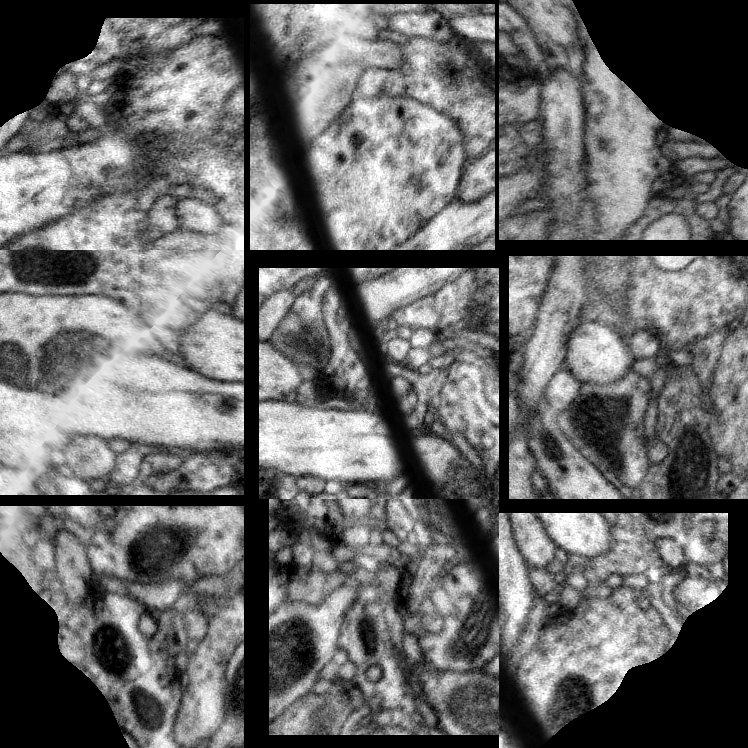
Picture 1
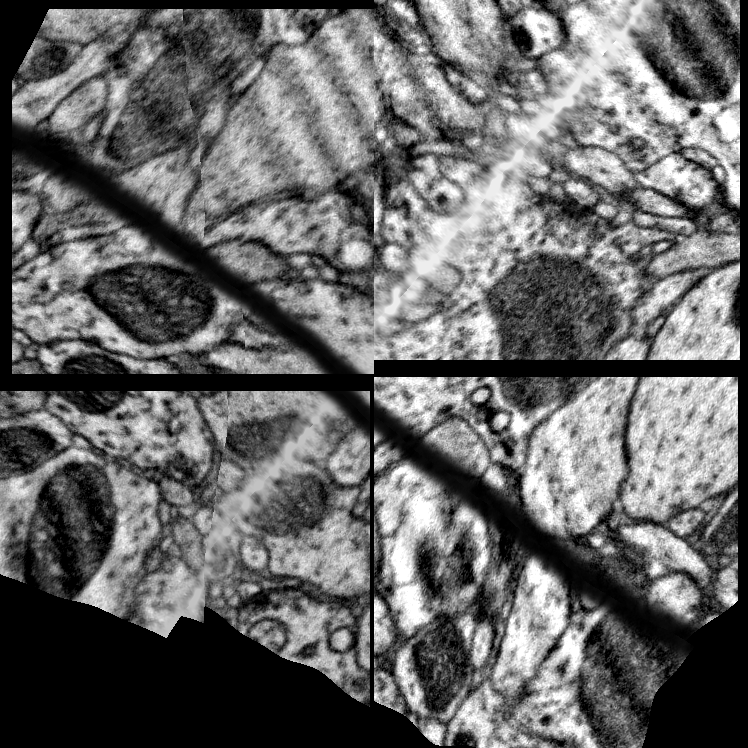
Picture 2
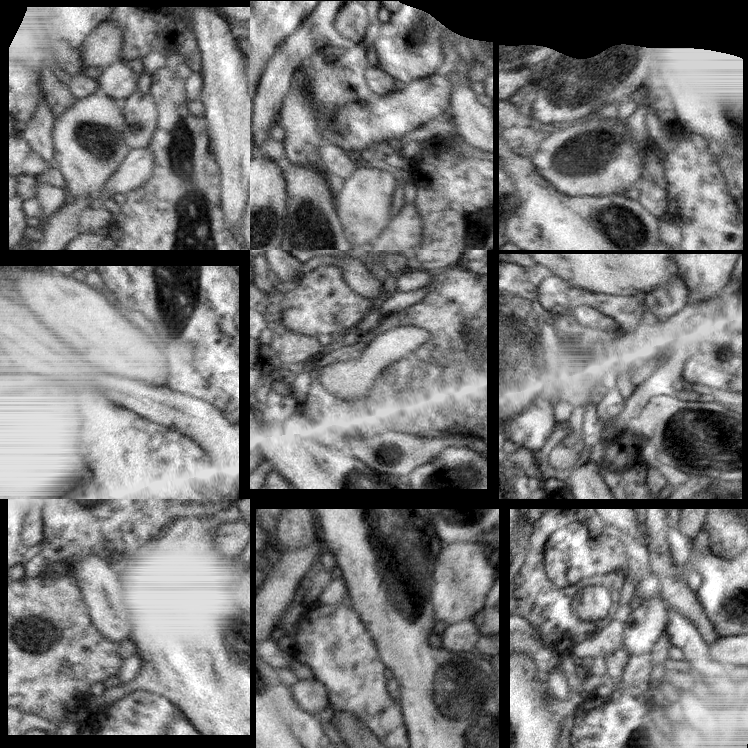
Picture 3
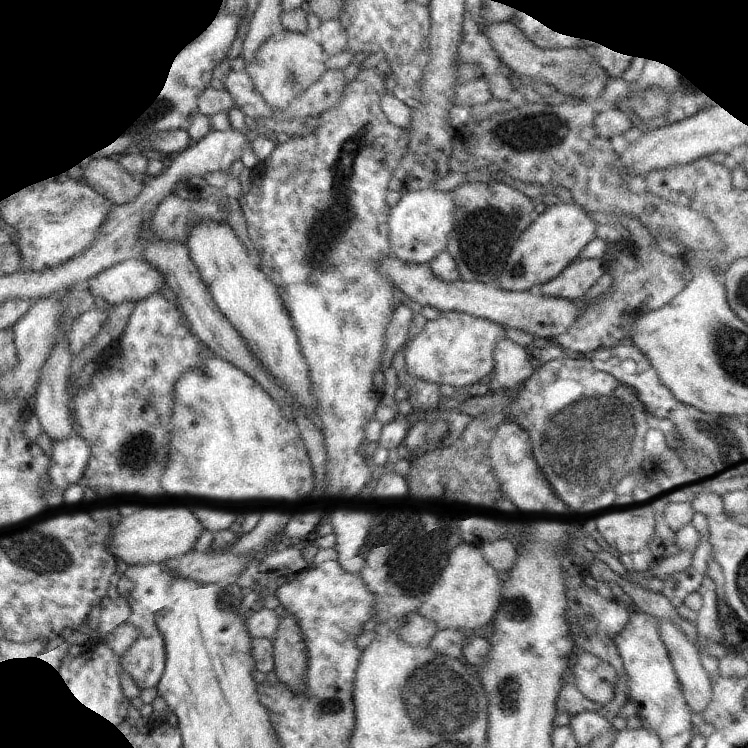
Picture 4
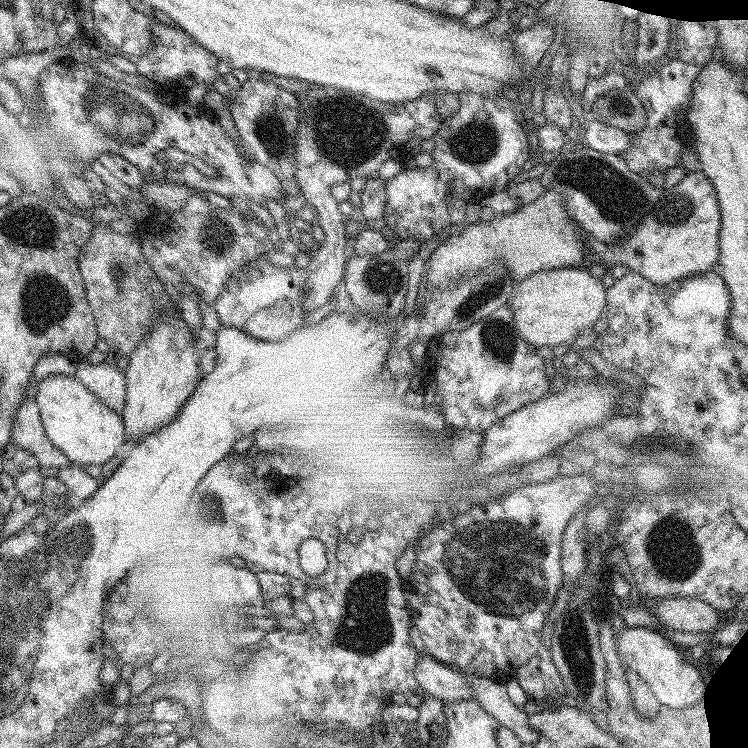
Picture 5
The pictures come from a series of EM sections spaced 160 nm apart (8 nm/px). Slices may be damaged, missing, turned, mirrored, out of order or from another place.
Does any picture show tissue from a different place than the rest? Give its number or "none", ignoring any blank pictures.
2

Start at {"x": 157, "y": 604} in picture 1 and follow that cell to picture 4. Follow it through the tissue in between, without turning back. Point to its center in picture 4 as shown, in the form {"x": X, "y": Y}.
{"x": 695, "y": 680}

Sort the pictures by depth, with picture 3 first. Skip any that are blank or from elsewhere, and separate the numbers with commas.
3, 4, 1, 5

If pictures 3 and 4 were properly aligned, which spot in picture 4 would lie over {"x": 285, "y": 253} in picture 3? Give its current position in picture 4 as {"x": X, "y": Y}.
{"x": 445, "y": 283}

